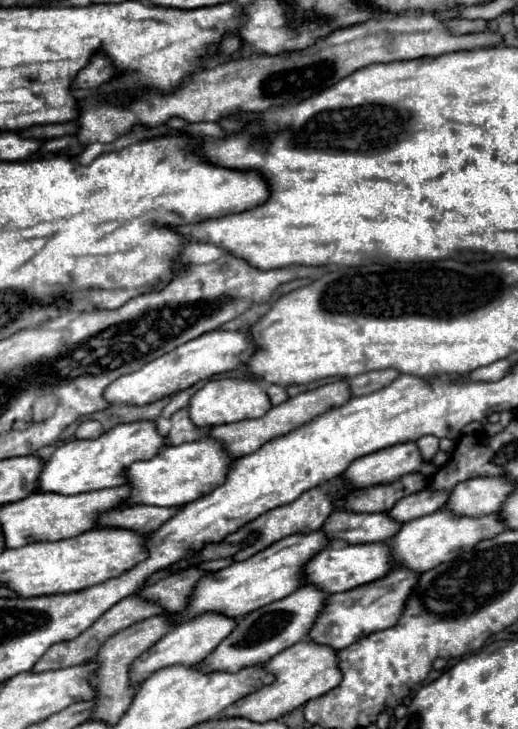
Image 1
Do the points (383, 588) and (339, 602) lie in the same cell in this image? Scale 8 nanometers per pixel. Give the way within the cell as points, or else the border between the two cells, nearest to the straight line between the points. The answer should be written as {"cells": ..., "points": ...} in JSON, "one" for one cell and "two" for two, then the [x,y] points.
{"cells":"one","points":[[360,592]]}

